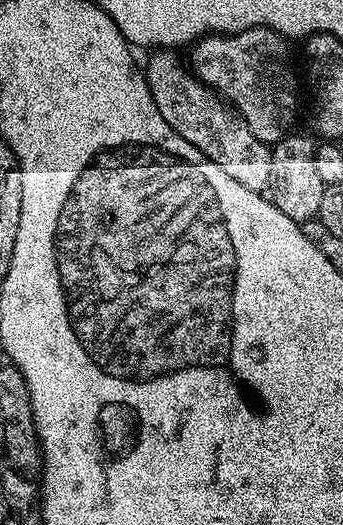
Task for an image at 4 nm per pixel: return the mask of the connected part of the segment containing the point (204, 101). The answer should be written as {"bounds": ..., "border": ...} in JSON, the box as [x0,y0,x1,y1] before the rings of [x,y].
{"bounds":[144,50,271,193],"border":[[[157,50],[152,53],[149,65],[144,65],[145,81],[149,83],[151,98],[155,98],[155,106],[159,106],[159,114],[163,114],[163,122],[175,130],[191,146],[195,146],[215,166],[247,186],[247,190],[264,193],[269,188],[271,178],[271,148],[247,126],[226,101],[222,100],[213,89],[207,87],[200,78],[194,76],[187,67],[186,61],[177,57],[173,50]]]}

